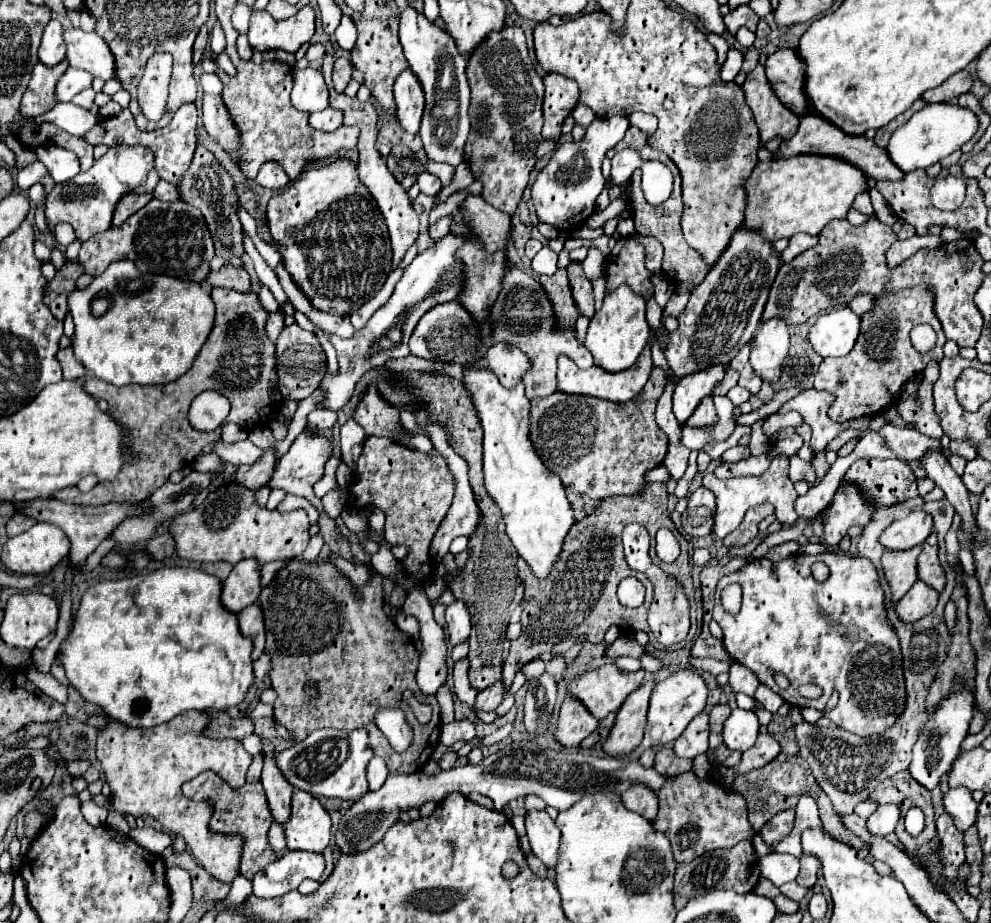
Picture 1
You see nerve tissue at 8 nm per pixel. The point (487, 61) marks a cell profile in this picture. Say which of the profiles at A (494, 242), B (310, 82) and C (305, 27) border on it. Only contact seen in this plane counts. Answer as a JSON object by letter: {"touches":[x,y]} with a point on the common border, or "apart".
{"A":{"touches":[495,207]},"B":"apart","C":"apart"}

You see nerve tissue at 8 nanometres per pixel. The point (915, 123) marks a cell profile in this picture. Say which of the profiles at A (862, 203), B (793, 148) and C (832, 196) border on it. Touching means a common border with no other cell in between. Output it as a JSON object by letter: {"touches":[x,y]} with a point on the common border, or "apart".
{"A":"apart","B":{"touches":[894,163]},"C":"apart"}

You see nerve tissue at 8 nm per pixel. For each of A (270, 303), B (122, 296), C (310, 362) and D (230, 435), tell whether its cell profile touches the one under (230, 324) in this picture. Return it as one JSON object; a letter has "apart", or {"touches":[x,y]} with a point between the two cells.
{"A":{"touches":[261,304]},"B":{"touches":[178,377]},"C":{"touches":[276,364]},"D":{"touches":[237,425]}}

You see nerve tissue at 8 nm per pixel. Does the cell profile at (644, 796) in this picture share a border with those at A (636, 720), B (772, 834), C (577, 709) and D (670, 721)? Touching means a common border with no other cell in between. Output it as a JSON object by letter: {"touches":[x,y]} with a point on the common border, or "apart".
{"A":"apart","B":"apart","C":"apart","D":"apart"}

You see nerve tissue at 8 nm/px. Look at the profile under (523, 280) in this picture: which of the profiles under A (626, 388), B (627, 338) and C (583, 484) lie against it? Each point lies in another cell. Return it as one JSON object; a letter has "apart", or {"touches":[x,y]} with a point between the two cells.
{"A":{"touches":[575,365]},"B":{"touches":[589,351]},"C":{"touches":[543,396]}}

